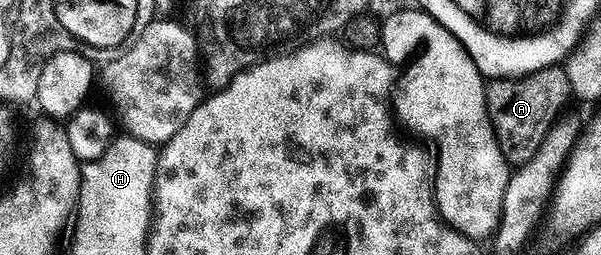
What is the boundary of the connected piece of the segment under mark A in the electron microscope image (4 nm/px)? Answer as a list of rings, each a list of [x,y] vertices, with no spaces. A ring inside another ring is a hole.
[[[563,65],[537,69],[528,75],[516,75],[510,79],[493,79],[486,84],[485,98],[487,101],[487,115],[491,119],[491,127],[495,137],[501,145],[501,153],[507,158],[508,164],[518,165],[529,161],[533,153],[537,153],[537,145],[545,141],[545,133],[549,133],[555,120],[564,112],[567,99],[572,98],[567,68]]]

